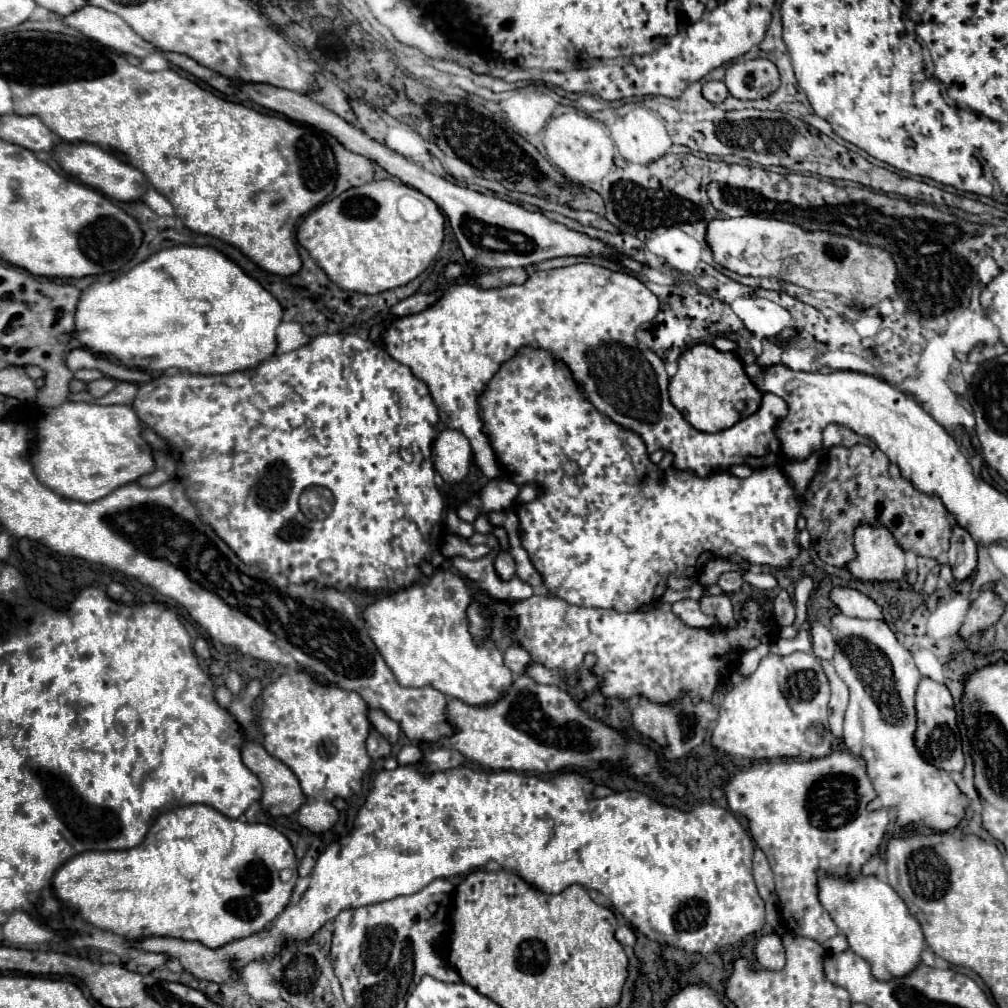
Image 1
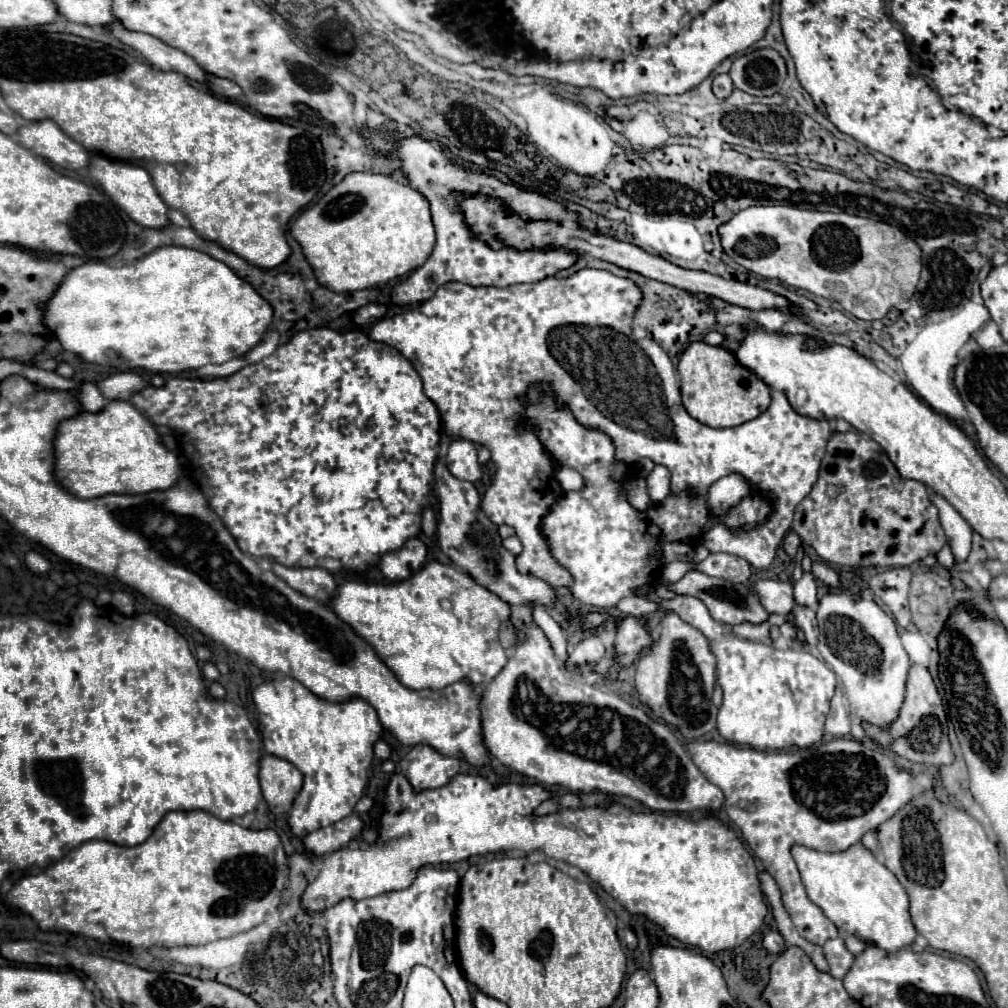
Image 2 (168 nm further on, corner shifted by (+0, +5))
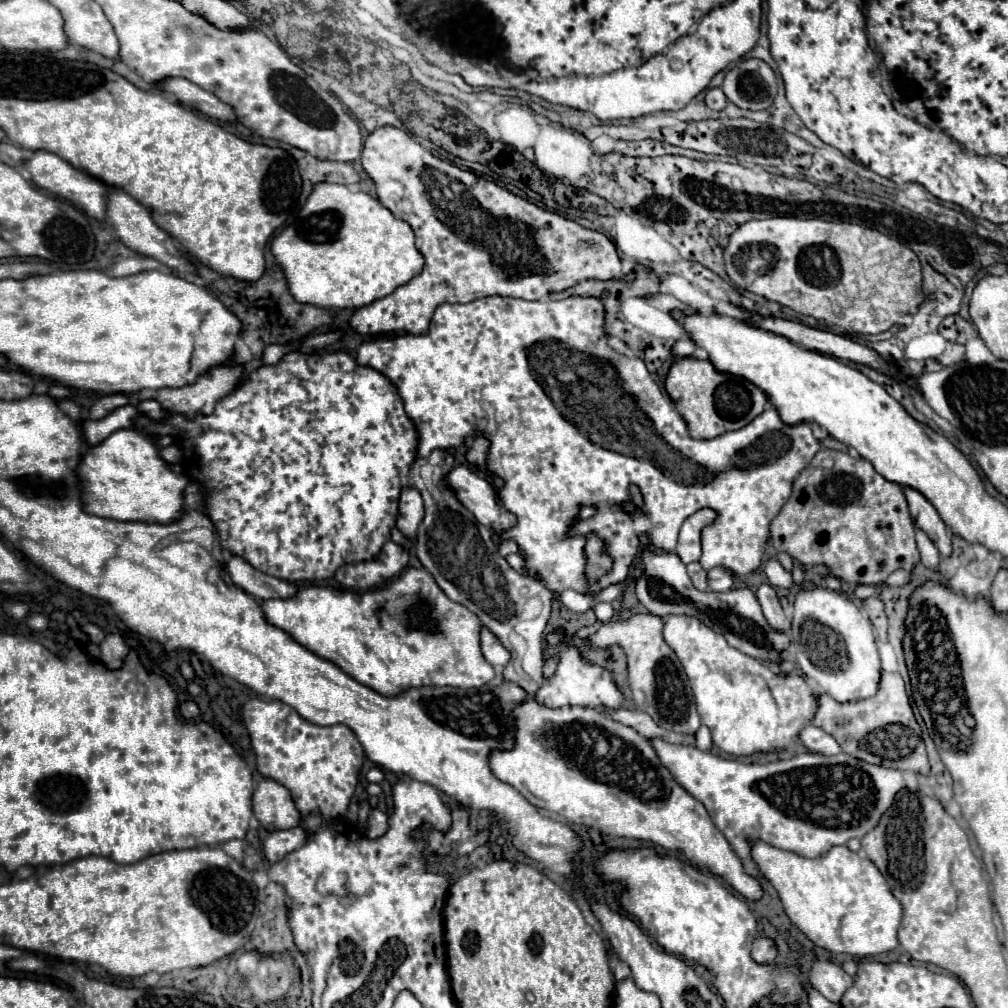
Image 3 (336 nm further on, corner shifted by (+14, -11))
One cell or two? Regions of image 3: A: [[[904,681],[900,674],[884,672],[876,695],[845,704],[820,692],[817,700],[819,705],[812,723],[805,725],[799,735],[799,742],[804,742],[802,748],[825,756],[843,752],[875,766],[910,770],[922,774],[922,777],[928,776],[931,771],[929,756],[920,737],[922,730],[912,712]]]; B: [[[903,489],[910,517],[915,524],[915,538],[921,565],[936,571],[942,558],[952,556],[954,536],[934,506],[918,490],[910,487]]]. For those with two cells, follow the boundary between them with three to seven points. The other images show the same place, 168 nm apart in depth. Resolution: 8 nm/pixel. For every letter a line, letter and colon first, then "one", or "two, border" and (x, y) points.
A: two, border (810, 723), (826, 731), (842, 751)
B: two, border (915, 527), (917, 526), (927, 536), (939, 552), (941, 558)

